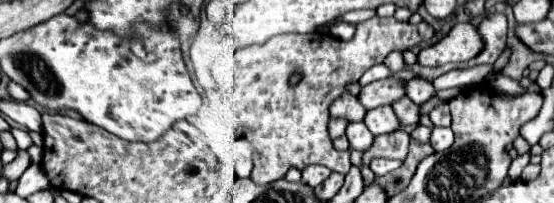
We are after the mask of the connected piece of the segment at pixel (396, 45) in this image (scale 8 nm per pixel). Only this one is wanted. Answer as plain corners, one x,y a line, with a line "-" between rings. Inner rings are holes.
373,17
357,25
357,33
351,41
341,41
325,33
285,33
269,39
265,45
241,49
233,73
235,79
241,79
239,87
247,105
243,131
245,139
253,145
255,167
251,179
257,185
267,185
283,179
291,167
303,171
313,163
347,175
351,169
349,151
337,151
327,133
331,103
345,93
349,83
357,83
369,67
383,63
387,53
411,49
431,37
433,27
425,21
411,25
395,17
-
293,69
301,69
303,73
301,83
295,87
289,85
289,73
293,73

